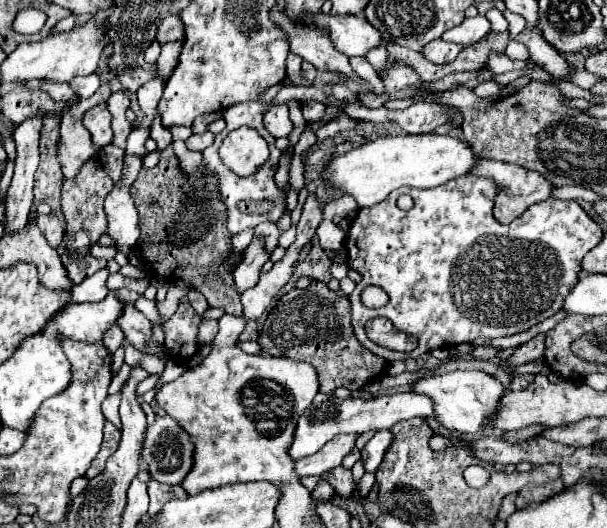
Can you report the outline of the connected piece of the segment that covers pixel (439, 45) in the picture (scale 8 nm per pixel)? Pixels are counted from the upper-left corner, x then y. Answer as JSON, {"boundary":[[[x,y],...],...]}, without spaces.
{"boundary":[[[438,39],[438,41],[434,41],[434,43],[428,43],[428,45],[422,49],[422,55],[424,55],[428,61],[432,61],[432,63],[446,65],[446,63],[452,63],[462,49],[464,49],[462,45],[446,43],[446,41]]]}

